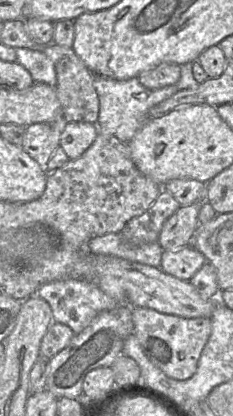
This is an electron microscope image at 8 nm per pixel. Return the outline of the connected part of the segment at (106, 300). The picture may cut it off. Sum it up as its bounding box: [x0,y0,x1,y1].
[36,279,119,335]

